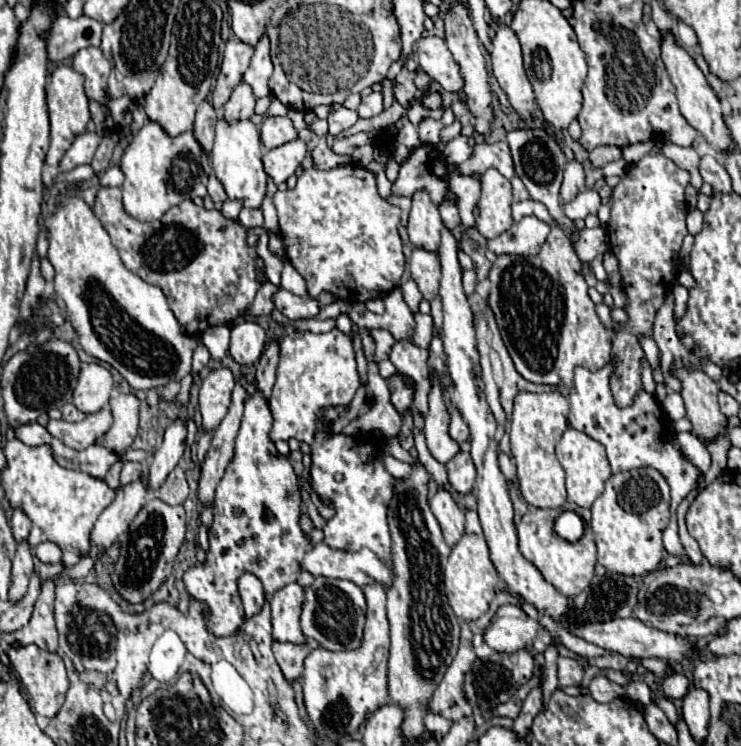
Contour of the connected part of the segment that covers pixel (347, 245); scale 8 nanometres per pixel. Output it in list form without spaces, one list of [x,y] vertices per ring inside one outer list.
[[[358,164],[332,168],[326,172],[308,168],[298,176],[298,182],[292,190],[278,190],[272,200],[278,210],[280,236],[286,256],[296,272],[306,280],[308,294],[312,298],[316,298],[320,292],[330,292],[334,298],[344,302],[366,302],[370,298],[384,298],[394,286],[400,286],[404,270],[402,242],[398,236],[400,212],[398,206],[386,202],[378,194],[376,178],[366,168]]]

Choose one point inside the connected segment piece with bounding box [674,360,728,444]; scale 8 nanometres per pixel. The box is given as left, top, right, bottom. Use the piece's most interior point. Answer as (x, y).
(700, 393)

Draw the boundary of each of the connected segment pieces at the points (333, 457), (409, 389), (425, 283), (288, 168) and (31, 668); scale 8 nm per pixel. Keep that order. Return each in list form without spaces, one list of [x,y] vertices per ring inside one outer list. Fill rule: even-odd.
[[[334,406],[334,408],[322,408],[322,428],[316,432],[316,438],[312,442],[312,466],[310,466],[310,484],[312,490],[318,494],[320,500],[328,500],[330,506],[334,508],[334,516],[332,520],[326,520],[324,526],[324,542],[330,548],[340,548],[340,550],[360,550],[360,548],[370,548],[378,560],[390,564],[390,530],[388,530],[388,520],[386,520],[386,512],[388,512],[388,502],[394,496],[394,486],[398,484],[398,480],[384,468],[384,454],[386,454],[386,444],[384,440],[358,440],[354,436],[348,436],[344,432],[332,434],[330,426],[332,422],[336,422],[348,408],[346,406]],[[336,474],[340,474],[342,478],[336,480]]]
[[[394,374],[390,378],[386,378],[388,388],[390,388],[390,402],[392,406],[404,414],[412,408],[412,400],[414,400],[414,386],[406,384],[406,376],[404,374]]]
[[[414,248],[410,258],[410,274],[412,280],[418,284],[424,300],[434,300],[438,296],[438,282],[440,282],[440,262],[434,252],[426,252]]]
[[[292,140],[286,142],[278,148],[272,148],[264,154],[262,162],[264,162],[264,170],[266,174],[276,182],[284,182],[290,176],[294,176],[296,168],[300,166],[300,162],[306,156],[306,144],[302,140]]]
[[[36,644],[12,646],[6,650],[6,656],[10,660],[12,670],[18,674],[20,682],[24,684],[34,712],[42,714],[46,718],[54,718],[58,714],[60,706],[64,704],[64,694],[68,692],[68,676],[66,676],[62,658],[56,652],[46,652],[46,650],[38,648]]]

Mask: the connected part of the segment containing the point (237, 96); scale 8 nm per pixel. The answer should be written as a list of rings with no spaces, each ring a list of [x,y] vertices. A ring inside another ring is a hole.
[[[240,82],[236,86],[236,90],[232,92],[230,100],[222,106],[222,118],[228,124],[234,124],[234,120],[248,120],[254,114],[254,96],[252,96],[252,88],[244,82]]]

